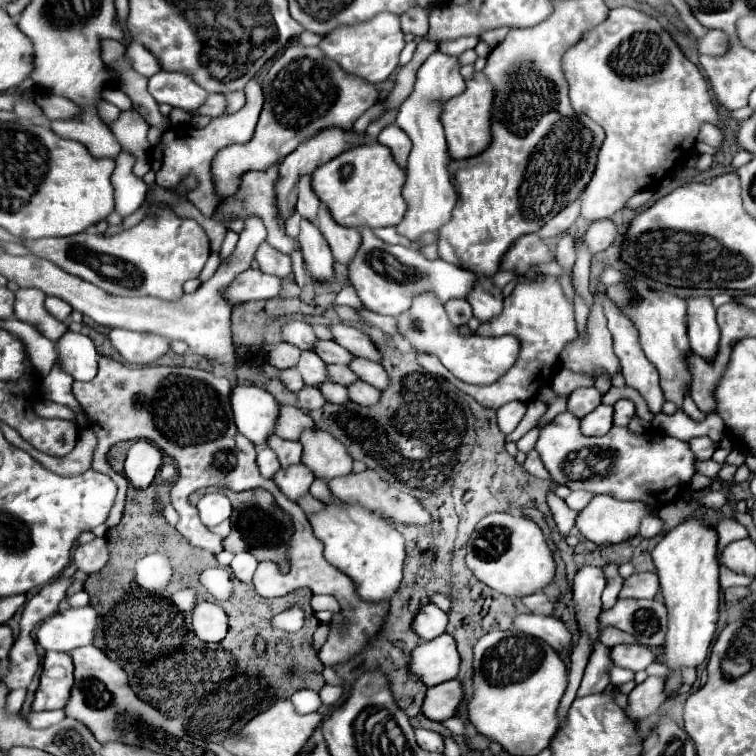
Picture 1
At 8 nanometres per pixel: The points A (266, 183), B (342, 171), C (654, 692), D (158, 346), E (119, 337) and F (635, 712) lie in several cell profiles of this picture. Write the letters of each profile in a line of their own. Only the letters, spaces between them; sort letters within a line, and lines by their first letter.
A
B
C F
D E

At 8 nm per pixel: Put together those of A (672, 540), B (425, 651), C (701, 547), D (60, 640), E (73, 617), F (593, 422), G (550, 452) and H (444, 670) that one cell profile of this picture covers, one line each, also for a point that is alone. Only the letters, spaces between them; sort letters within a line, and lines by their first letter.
A C
B H
D E
F
G

